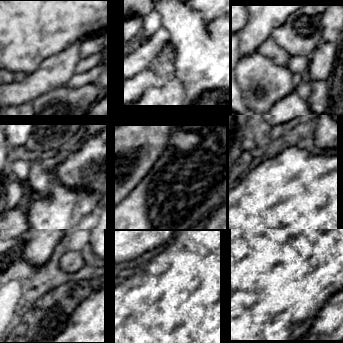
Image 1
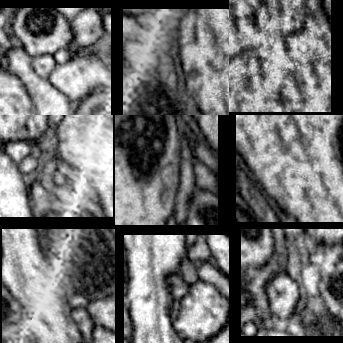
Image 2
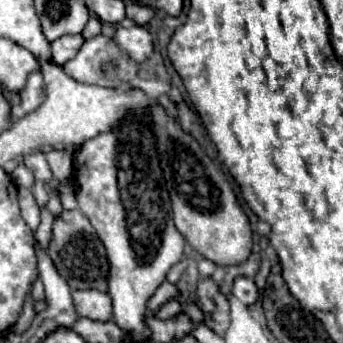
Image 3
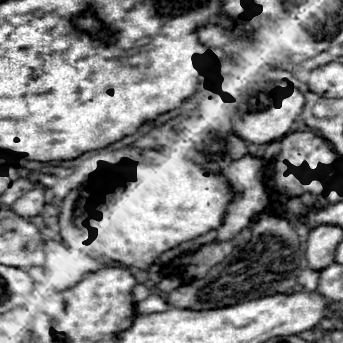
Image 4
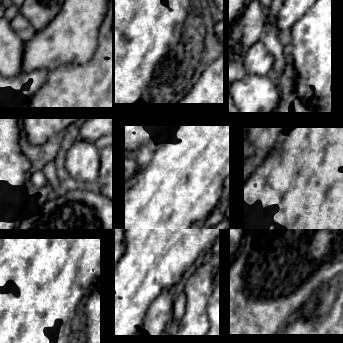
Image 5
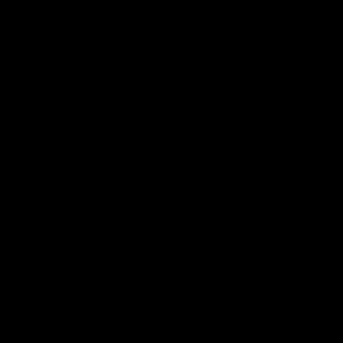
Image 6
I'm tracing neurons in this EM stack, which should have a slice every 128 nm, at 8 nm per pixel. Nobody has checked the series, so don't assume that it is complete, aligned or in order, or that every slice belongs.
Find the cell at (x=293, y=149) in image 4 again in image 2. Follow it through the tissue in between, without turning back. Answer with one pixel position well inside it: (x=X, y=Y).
(x=205, y=312)

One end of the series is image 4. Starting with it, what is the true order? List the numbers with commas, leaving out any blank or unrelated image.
4, 2, 3, 1, 5

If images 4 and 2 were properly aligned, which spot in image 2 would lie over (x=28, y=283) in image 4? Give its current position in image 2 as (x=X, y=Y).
(x=45, y=56)

